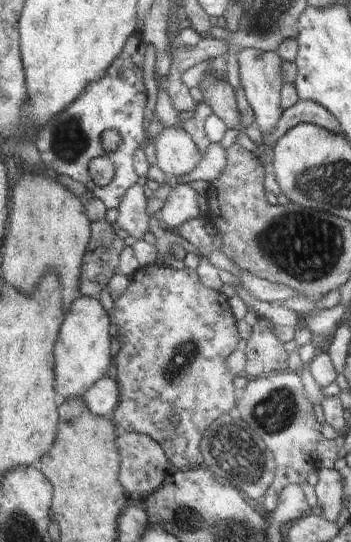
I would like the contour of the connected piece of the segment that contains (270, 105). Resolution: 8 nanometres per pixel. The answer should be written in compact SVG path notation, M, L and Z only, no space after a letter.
M252 47L241 49L237 53L240 86L255 114L255 122L260 133L269 133L275 128L276 121L282 114L281 88L284 83L281 77L281 58L277 52L261 51Z

